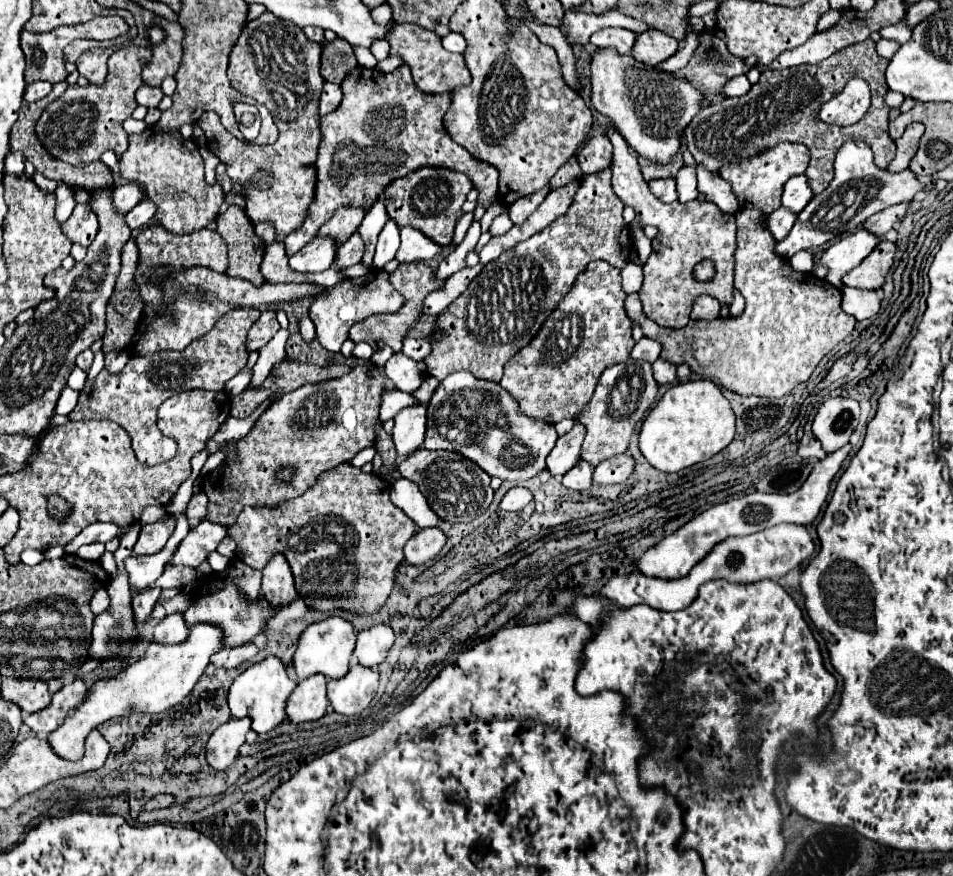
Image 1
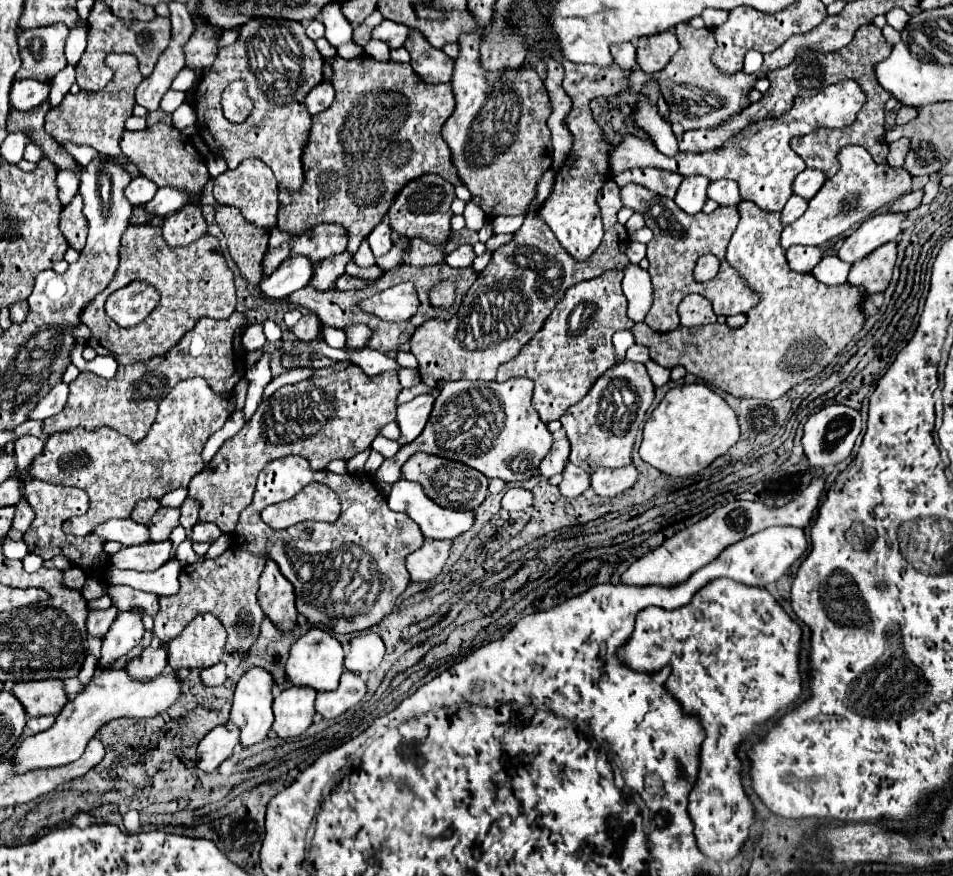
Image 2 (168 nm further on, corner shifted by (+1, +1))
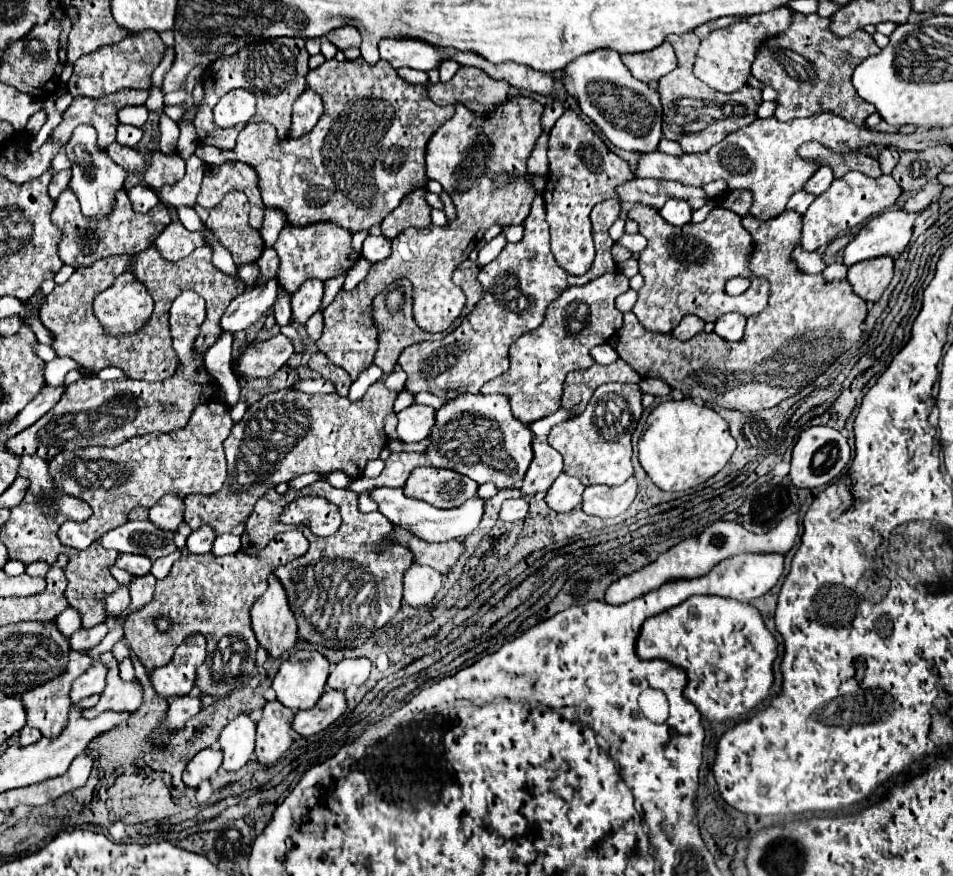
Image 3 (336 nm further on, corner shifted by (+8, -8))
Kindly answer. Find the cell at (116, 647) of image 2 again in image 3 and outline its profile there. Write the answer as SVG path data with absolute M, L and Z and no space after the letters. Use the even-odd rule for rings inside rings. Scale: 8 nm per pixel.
M96 659L94 667L90 667L90 671L86 675L78 677L72 683L72 689L70 689L72 705L80 703L84 697L90 697L94 693L102 693L104 685L106 685L106 667L100 659Z

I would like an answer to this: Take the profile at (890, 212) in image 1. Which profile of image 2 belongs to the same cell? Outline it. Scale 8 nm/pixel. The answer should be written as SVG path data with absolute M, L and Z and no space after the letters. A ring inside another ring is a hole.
M913 190L905 196L901 196L899 200L895 200L889 208L889 212L901 212L901 214L909 214L911 210L915 210L919 204L921 204L921 198L923 198L923 190Z

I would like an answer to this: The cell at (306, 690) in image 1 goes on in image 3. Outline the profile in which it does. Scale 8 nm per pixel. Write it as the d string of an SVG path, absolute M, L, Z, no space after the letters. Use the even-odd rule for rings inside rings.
M278 701L266 703L260 723L256 725L256 749L254 761L260 765L274 765L286 749L292 745L292 723L294 711Z

